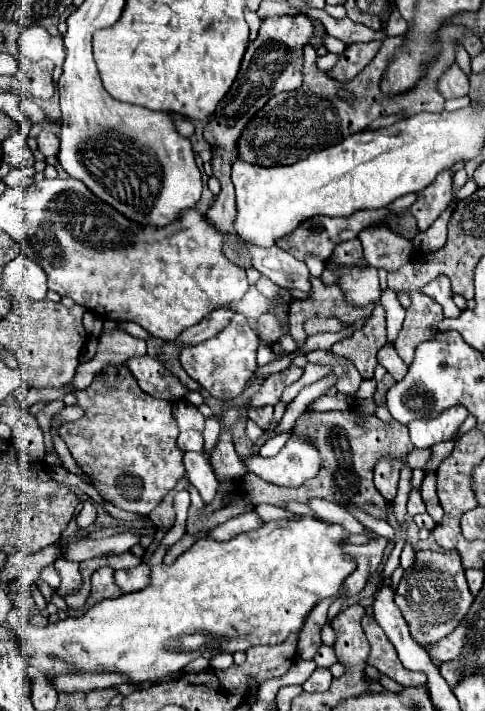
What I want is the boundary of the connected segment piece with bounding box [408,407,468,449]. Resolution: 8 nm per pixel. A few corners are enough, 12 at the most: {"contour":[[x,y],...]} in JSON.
{"contour":[[456,407],[430,423],[412,421],[416,449],[454,439],[468,411]]}

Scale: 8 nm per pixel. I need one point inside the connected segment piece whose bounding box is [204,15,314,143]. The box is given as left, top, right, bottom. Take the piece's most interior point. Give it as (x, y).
(275, 66)

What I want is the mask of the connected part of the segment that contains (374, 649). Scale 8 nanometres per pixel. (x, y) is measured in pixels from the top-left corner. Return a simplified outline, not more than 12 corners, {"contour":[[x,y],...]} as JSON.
{"contour":[[362,617],[370,643],[368,665],[400,685],[426,685],[426,675],[400,665],[378,623]]}

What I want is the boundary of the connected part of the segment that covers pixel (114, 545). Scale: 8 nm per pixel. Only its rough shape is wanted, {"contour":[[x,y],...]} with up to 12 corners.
{"contour":[[130,531],[84,539],[64,549],[64,559],[82,563],[120,555],[138,545]]}

